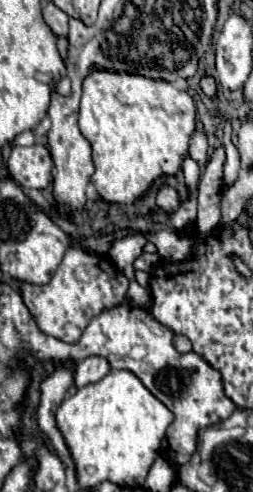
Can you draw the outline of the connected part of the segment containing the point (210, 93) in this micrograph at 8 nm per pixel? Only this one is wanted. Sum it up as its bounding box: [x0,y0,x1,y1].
[199,75,217,99]

